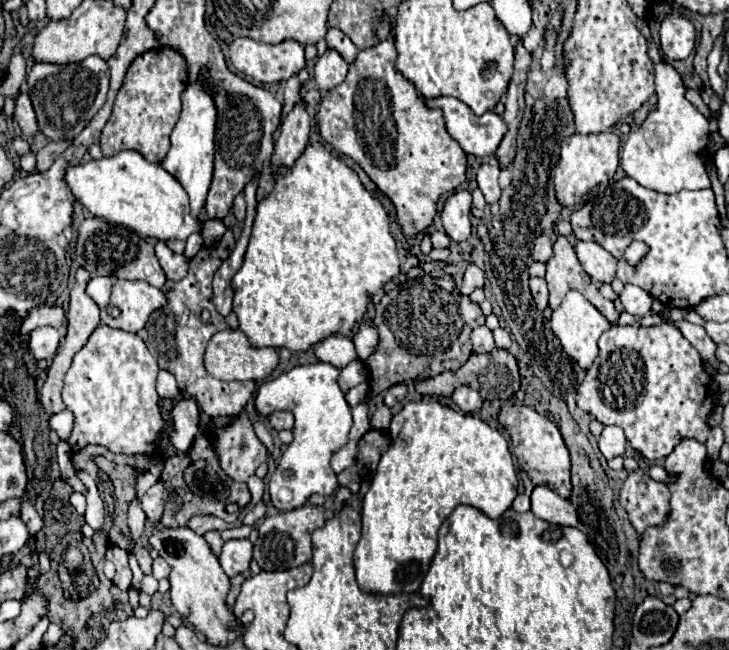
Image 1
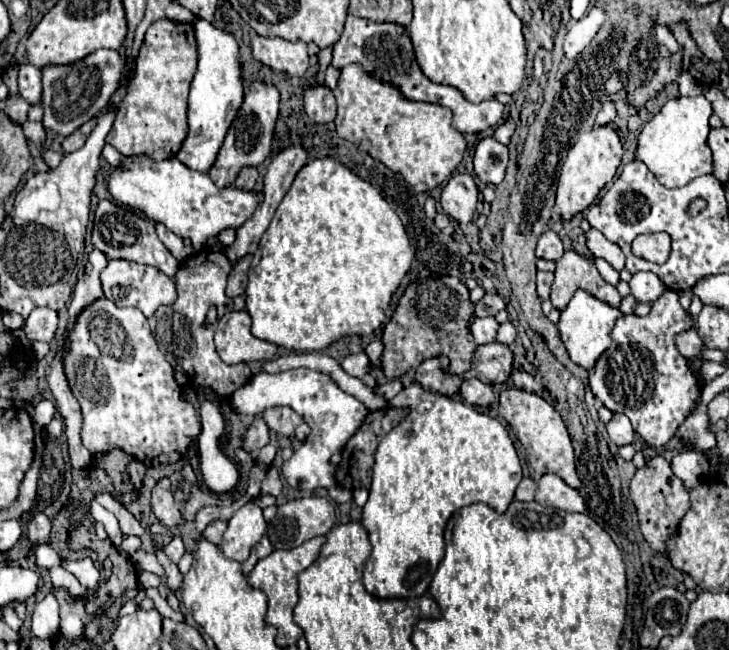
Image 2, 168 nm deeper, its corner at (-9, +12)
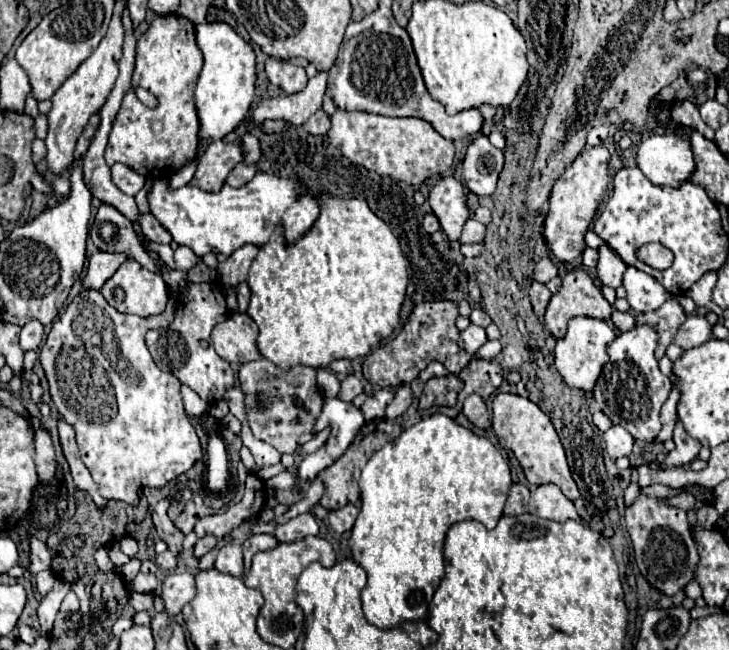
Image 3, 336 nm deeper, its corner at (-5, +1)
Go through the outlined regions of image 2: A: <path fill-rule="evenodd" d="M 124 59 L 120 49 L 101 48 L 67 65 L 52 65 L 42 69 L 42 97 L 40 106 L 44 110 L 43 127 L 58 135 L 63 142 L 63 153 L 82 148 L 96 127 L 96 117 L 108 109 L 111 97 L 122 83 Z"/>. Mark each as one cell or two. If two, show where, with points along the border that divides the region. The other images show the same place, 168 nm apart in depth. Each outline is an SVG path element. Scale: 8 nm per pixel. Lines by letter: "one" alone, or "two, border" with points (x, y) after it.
A: two, border (95, 117), (91, 117), (69, 135), (60, 138)

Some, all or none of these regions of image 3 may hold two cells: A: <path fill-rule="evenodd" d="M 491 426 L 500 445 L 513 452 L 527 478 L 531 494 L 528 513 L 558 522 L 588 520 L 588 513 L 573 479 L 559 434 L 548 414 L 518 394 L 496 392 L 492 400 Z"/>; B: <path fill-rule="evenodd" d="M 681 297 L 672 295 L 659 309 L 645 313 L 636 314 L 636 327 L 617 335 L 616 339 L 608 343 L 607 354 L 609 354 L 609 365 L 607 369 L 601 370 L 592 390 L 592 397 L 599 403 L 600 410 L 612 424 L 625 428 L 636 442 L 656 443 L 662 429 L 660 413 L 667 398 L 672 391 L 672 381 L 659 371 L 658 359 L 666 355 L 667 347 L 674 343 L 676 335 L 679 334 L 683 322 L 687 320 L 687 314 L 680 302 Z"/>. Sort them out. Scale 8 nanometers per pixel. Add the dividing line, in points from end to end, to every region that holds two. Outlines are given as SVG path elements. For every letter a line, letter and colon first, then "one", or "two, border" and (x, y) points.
A: two, border (532, 487), (545, 483), (554, 484), (574, 504), (575, 510), (582, 519)
B: two, border (636, 326), (647, 323), (658, 333), (658, 345), (654, 351), (654, 355), (658, 358)

